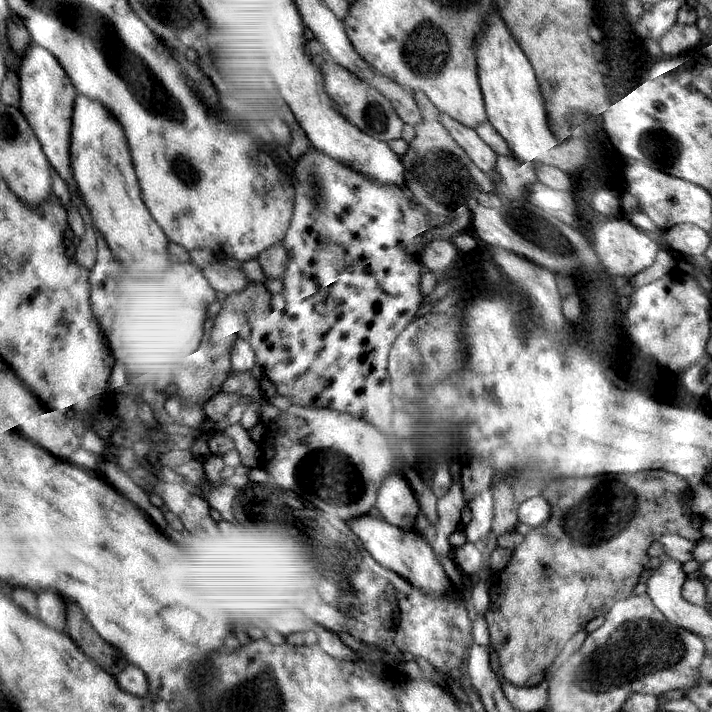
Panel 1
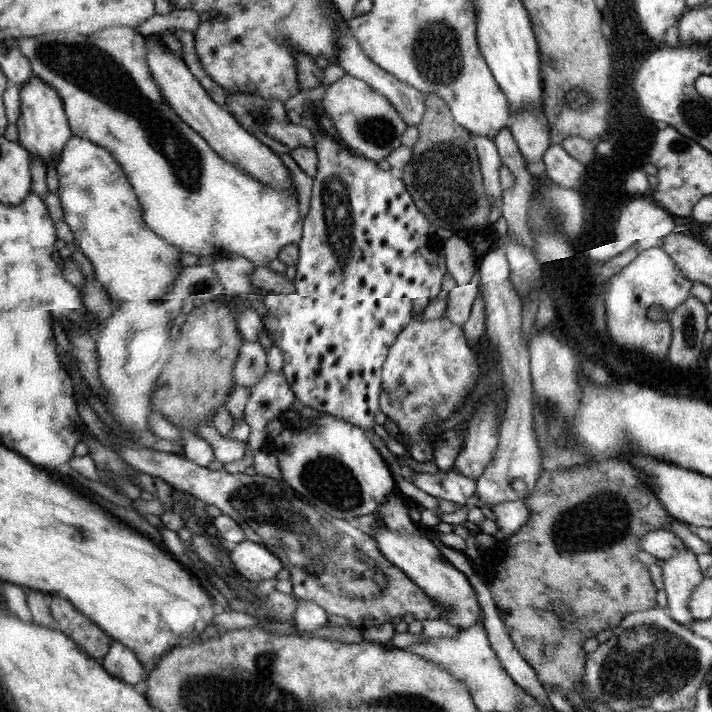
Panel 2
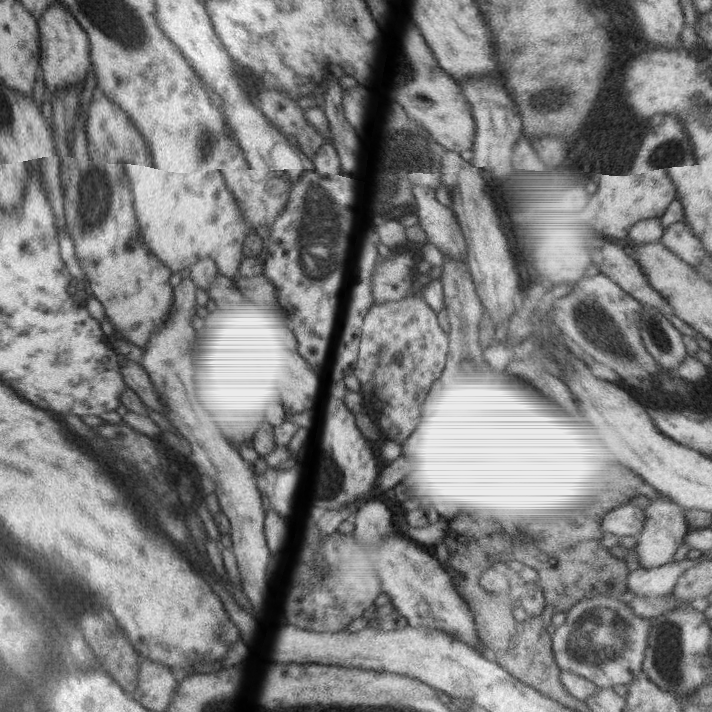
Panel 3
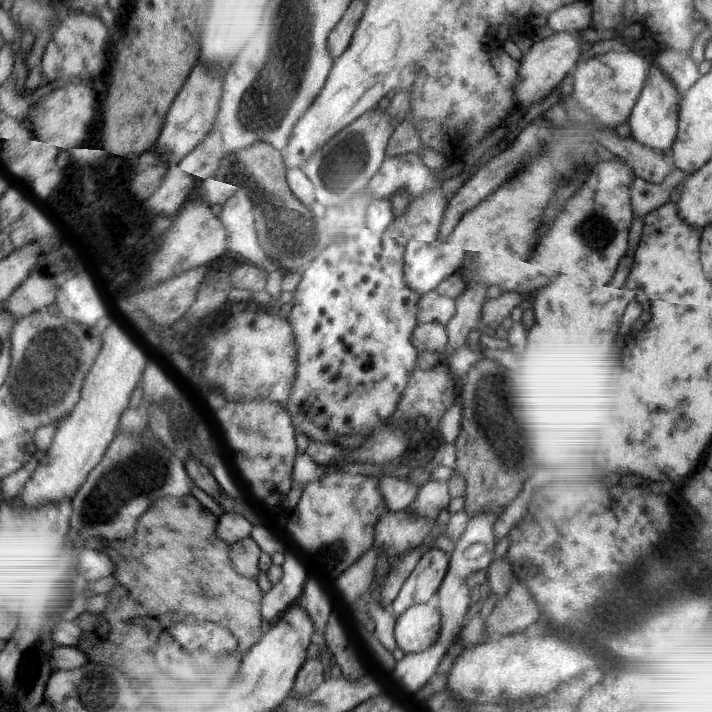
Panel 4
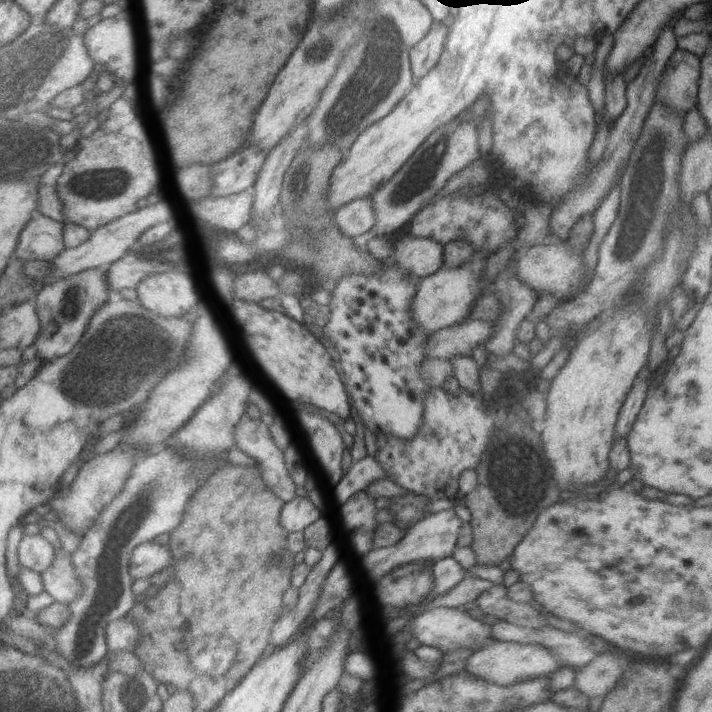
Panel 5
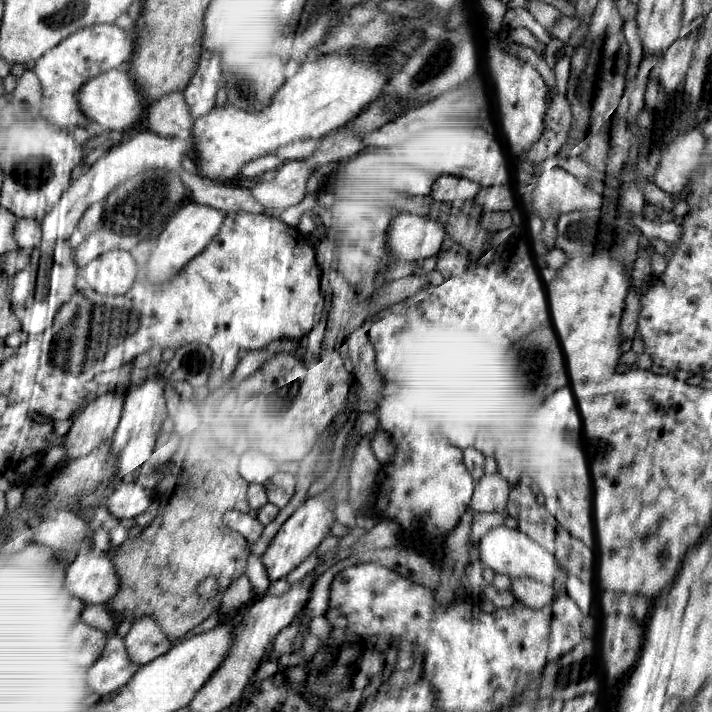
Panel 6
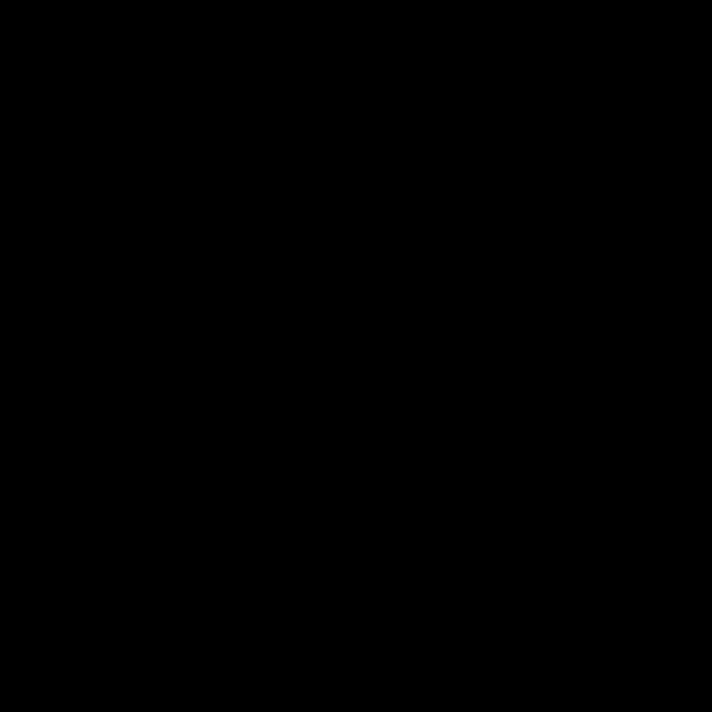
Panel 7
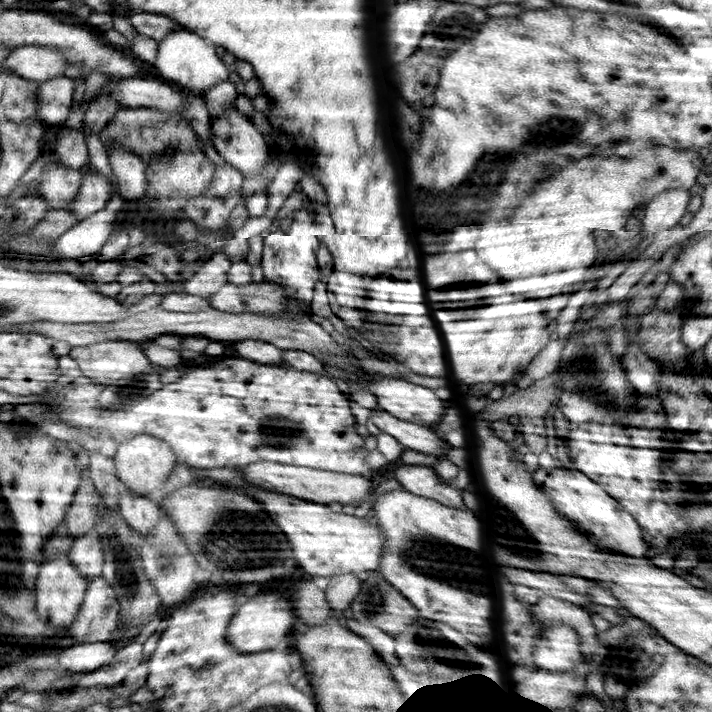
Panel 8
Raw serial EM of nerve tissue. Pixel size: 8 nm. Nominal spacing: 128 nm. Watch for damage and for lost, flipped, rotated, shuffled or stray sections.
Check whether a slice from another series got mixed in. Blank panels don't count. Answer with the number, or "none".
none

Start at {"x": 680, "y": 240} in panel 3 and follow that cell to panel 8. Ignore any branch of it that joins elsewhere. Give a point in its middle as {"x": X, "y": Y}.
{"x": 60, "y": 593}

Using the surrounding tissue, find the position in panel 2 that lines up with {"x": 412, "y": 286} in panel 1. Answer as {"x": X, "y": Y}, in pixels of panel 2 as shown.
{"x": 407, "y": 305}

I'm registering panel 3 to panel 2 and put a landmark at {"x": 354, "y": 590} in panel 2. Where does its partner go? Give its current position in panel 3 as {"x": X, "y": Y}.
{"x": 311, "y": 593}

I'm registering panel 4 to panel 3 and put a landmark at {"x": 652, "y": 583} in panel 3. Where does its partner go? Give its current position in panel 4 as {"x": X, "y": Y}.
{"x": 38, "y": 633}

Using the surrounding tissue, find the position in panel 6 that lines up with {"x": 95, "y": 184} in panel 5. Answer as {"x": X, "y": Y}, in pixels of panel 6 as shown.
{"x": 27, "y": 170}

